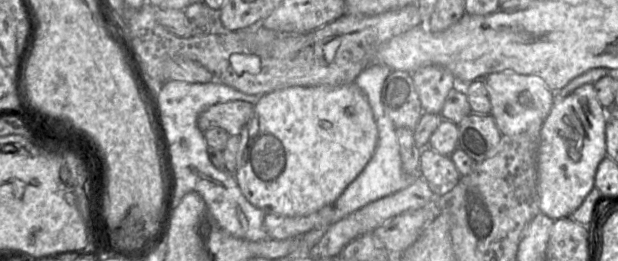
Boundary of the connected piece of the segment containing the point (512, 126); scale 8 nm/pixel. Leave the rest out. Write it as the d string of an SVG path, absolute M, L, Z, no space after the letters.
M499 72L489 74L483 80L489 93L491 115L501 135L520 134L531 124L543 124L556 101L556 94L534 76Z

